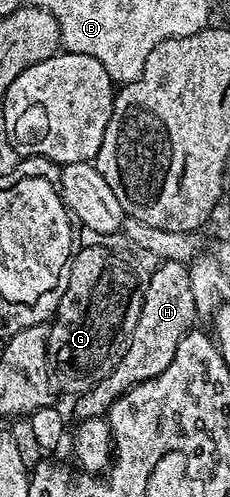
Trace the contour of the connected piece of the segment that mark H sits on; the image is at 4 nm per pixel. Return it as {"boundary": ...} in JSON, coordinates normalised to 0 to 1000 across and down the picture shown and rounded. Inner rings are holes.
{"boundary":[[[722,521],[643,547],[622,590],[622,614],[604,622],[604,646],[561,682],[561,700],[517,718],[517,734],[448,767],[413,773],[391,787],[330,797],[317,827],[339,845],[413,843],[452,837],[474,819],[526,803],[570,781],[657,759],[691,759],[709,742],[761,720],[783,686],[817,666],[843,664],[865,636],[848,622],[848,598],[830,590],[822,539],[783,521]]]}

